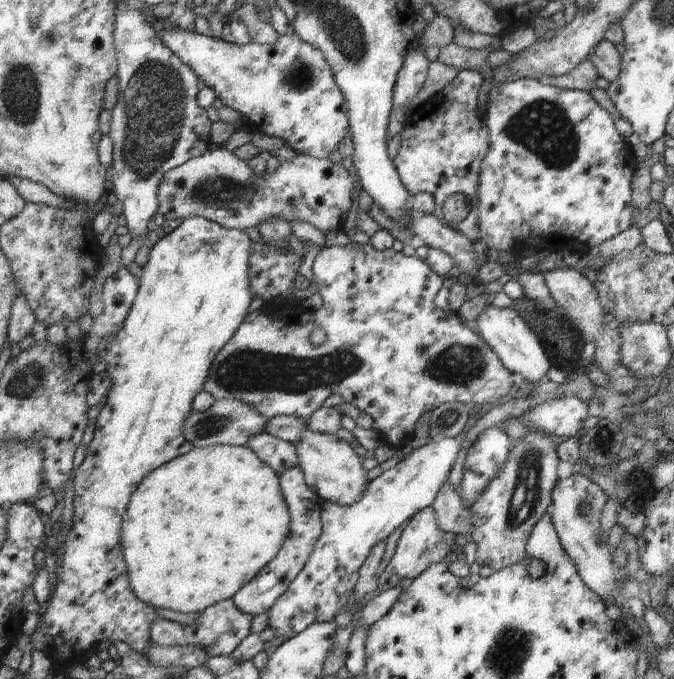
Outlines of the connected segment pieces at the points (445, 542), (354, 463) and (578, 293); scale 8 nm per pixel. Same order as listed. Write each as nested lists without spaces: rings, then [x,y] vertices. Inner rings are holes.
[[[432,507],[420,510],[409,519],[409,524],[404,528],[398,546],[395,548],[395,554],[386,566],[382,575],[377,578],[380,590],[387,591],[400,584],[404,578],[418,578],[424,570],[428,570],[432,564],[438,564],[444,561],[444,557],[451,550],[455,540],[455,535],[450,532],[440,530],[436,522],[435,512]]]
[[[304,428],[300,442],[296,442],[299,467],[304,473],[308,488],[320,498],[320,501],[332,502],[338,506],[356,504],[368,486],[367,471],[362,467],[363,459],[350,447],[350,444],[341,440],[336,434],[320,434]]]
[[[556,268],[544,271],[541,274],[544,277],[546,286],[552,295],[552,298],[562,310],[566,310],[570,322],[576,326],[580,332],[584,343],[592,342],[595,344],[594,365],[600,368],[602,372],[607,372],[620,366],[620,334],[618,327],[608,318],[596,290],[591,281],[581,272],[572,268]]]

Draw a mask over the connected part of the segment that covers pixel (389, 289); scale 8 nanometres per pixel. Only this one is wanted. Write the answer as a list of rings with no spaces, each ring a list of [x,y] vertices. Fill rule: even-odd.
[[[370,243],[367,244],[350,244],[350,246],[334,246],[322,247],[317,253],[312,266],[314,280],[313,285],[318,288],[320,296],[323,298],[322,306],[316,310],[304,310],[304,313],[294,320],[293,318],[270,318],[263,314],[258,308],[257,311],[250,312],[244,318],[244,322],[240,324],[234,336],[222,347],[222,350],[216,354],[216,358],[212,361],[212,366],[208,371],[208,378],[204,382],[203,390],[211,394],[215,400],[232,399],[240,400],[244,404],[248,404],[250,408],[254,408],[258,414],[262,414],[264,418],[271,419],[276,415],[292,415],[298,418],[307,419],[311,416],[315,409],[318,409],[324,400],[332,394],[339,394],[345,402],[352,404],[358,408],[360,412],[368,414],[373,420],[371,429],[378,433],[380,439],[384,443],[401,448],[406,443],[410,443],[414,437],[414,426],[422,416],[422,414],[434,410],[437,406],[444,403],[460,402],[462,404],[474,406],[486,406],[486,404],[499,404],[502,399],[510,392],[514,384],[520,384],[520,374],[514,374],[504,368],[500,358],[479,335],[474,333],[470,328],[463,324],[457,313],[449,313],[440,310],[435,305],[434,297],[440,292],[444,286],[444,278],[432,272],[432,268],[428,266],[420,257],[407,257],[400,251],[394,249],[384,250],[380,252],[376,250]],[[321,328],[326,336],[324,342],[320,346],[314,347],[310,342],[310,336],[315,329]]]

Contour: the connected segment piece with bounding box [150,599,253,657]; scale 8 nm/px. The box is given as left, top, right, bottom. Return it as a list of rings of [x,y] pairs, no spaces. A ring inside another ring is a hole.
[[[232,599],[223,600],[203,610],[192,625],[164,618],[154,620],[150,626],[150,643],[160,646],[197,646],[204,648],[209,657],[227,657],[250,634],[252,618],[253,616],[248,616],[243,610],[236,608]]]

